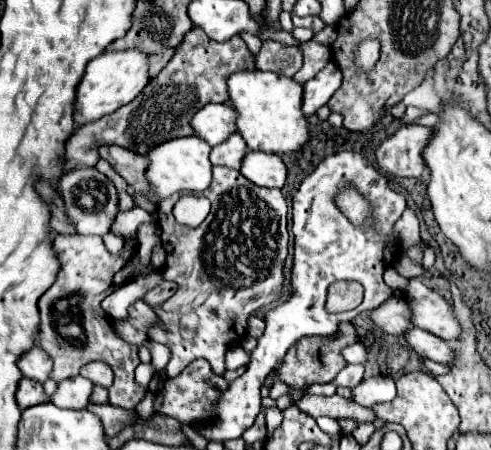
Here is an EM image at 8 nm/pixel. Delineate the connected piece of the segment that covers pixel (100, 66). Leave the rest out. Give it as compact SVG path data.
M140 48L104 52L88 62L82 82L76 92L76 122L90 124L106 114L116 112L120 106L132 102L148 84L148 54Z

